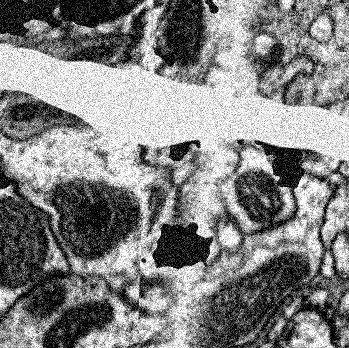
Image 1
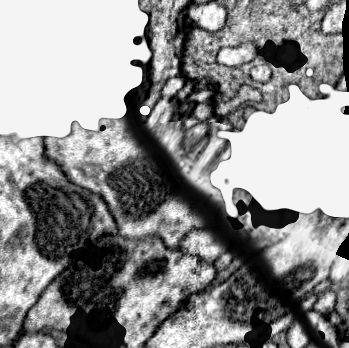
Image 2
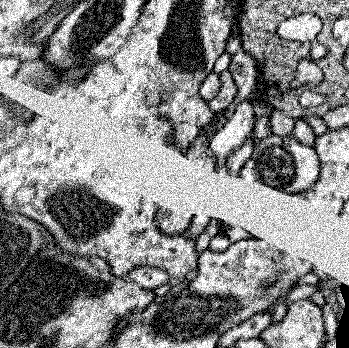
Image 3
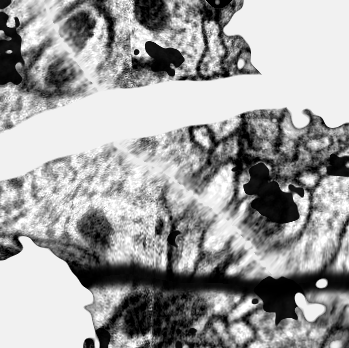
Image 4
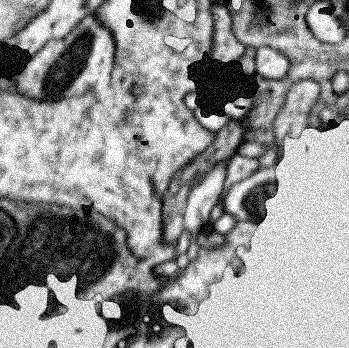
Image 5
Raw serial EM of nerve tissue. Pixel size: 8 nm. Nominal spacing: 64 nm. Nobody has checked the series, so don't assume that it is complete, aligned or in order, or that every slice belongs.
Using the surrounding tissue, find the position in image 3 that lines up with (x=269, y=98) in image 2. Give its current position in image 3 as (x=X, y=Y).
(x=328, y=79)

